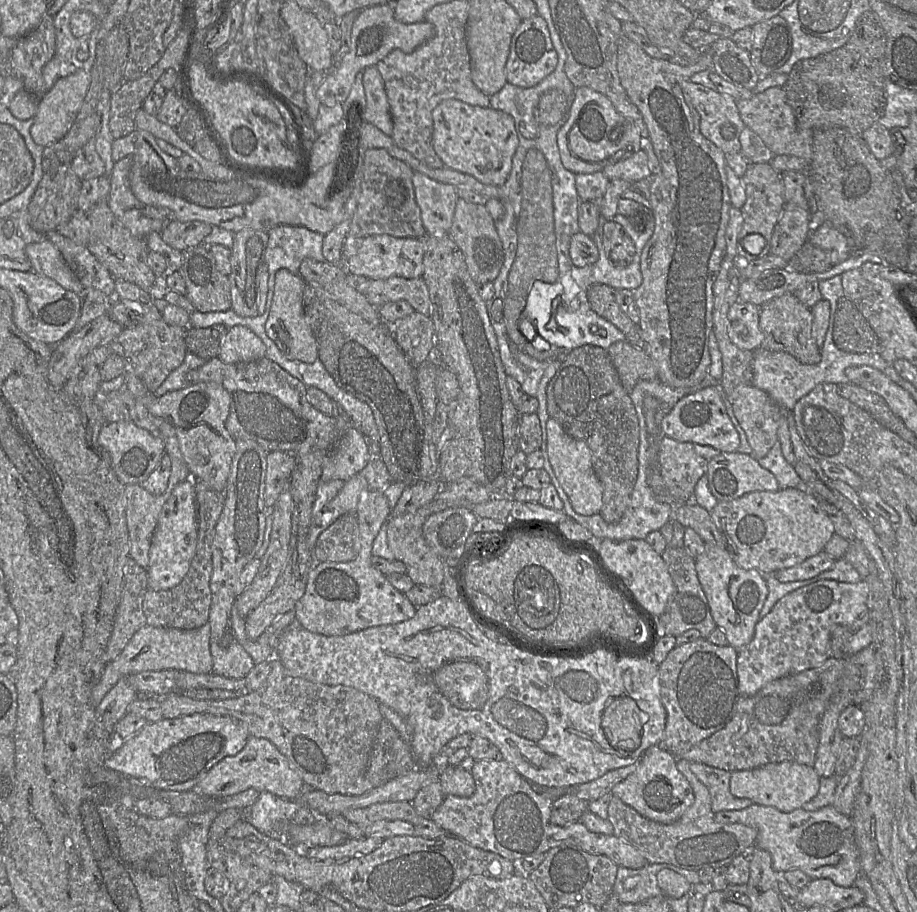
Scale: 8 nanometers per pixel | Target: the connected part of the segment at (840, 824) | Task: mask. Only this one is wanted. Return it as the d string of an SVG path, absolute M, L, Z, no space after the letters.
M753 803L741 810L718 812L715 819L722 823L739 823L755 828L757 837L754 846L770 854L772 867L781 876L786 871L798 869L812 880L828 878L838 886L851 887L857 877L863 874L851 818L838 812L832 805L817 811L806 811L801 807L782 812L772 806Z

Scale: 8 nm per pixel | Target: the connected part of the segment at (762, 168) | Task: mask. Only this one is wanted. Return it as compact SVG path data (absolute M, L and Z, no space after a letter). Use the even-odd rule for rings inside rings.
M752 163L742 176L746 199L741 208L743 224L737 237L737 260L746 263L762 258L769 253L774 227L785 207L784 185L781 173L777 172L770 163ZM749 234L760 234L765 239L762 251L757 255L748 253L743 247L743 240Z

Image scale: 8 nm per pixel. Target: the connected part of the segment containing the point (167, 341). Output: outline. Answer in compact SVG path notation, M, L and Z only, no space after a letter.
M115 279L114 298L138 302L143 308L142 320L135 326L123 328L116 341L124 350L125 372L137 376L149 392L154 393L169 374L183 363L187 353L187 328L167 324L153 303L153 294L134 283Z

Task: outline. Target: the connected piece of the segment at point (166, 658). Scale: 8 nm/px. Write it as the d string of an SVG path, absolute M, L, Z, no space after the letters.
M210 624L193 630L144 626L137 631L121 654L106 665L102 677L92 690L92 703L97 707L106 694L123 678L143 671L185 671L209 674L212 671L210 652Z

